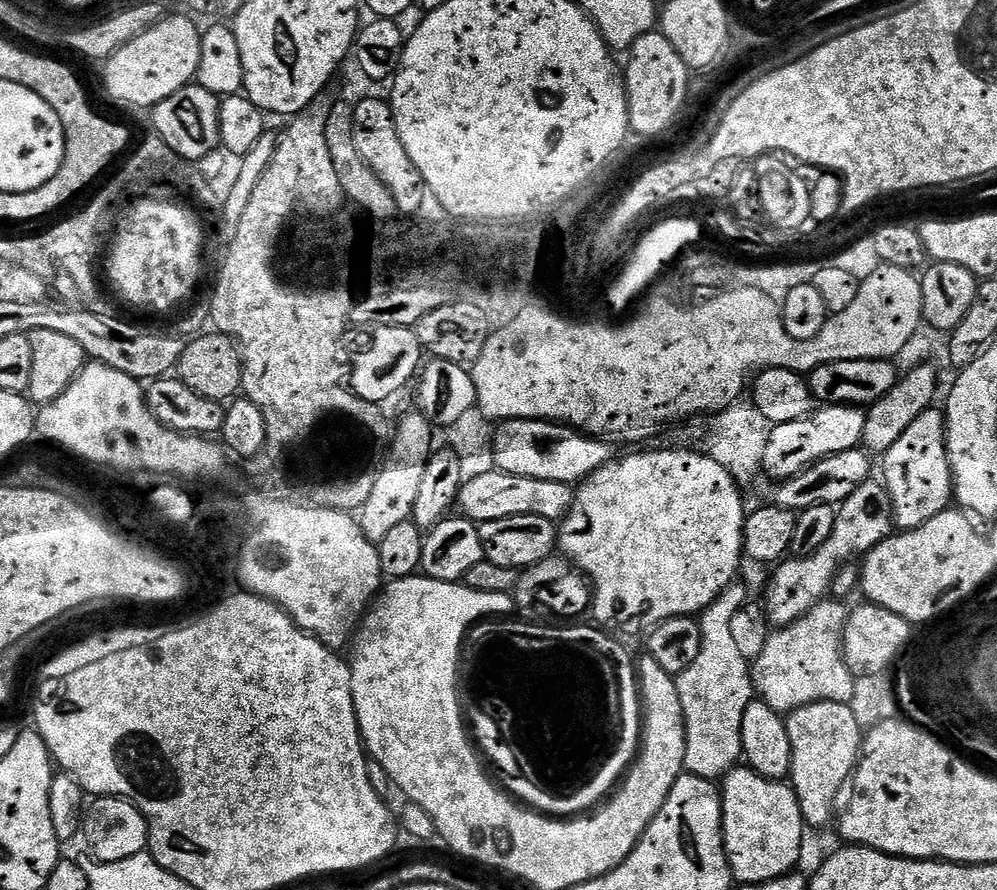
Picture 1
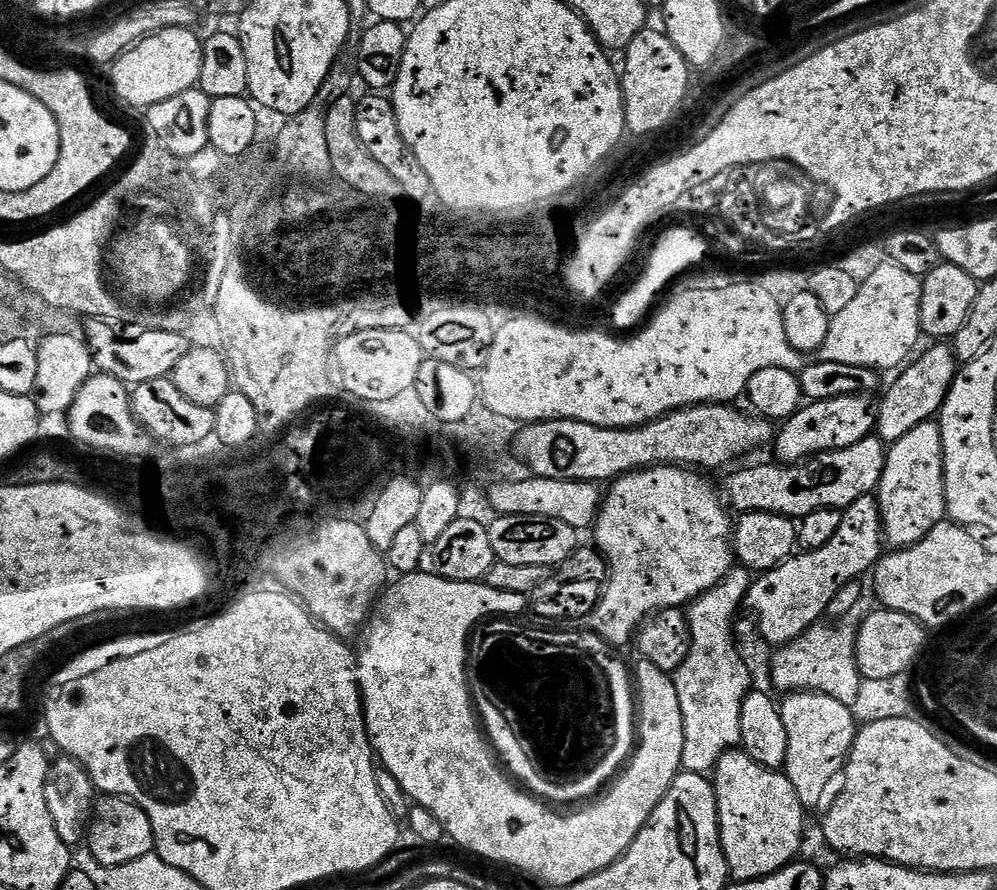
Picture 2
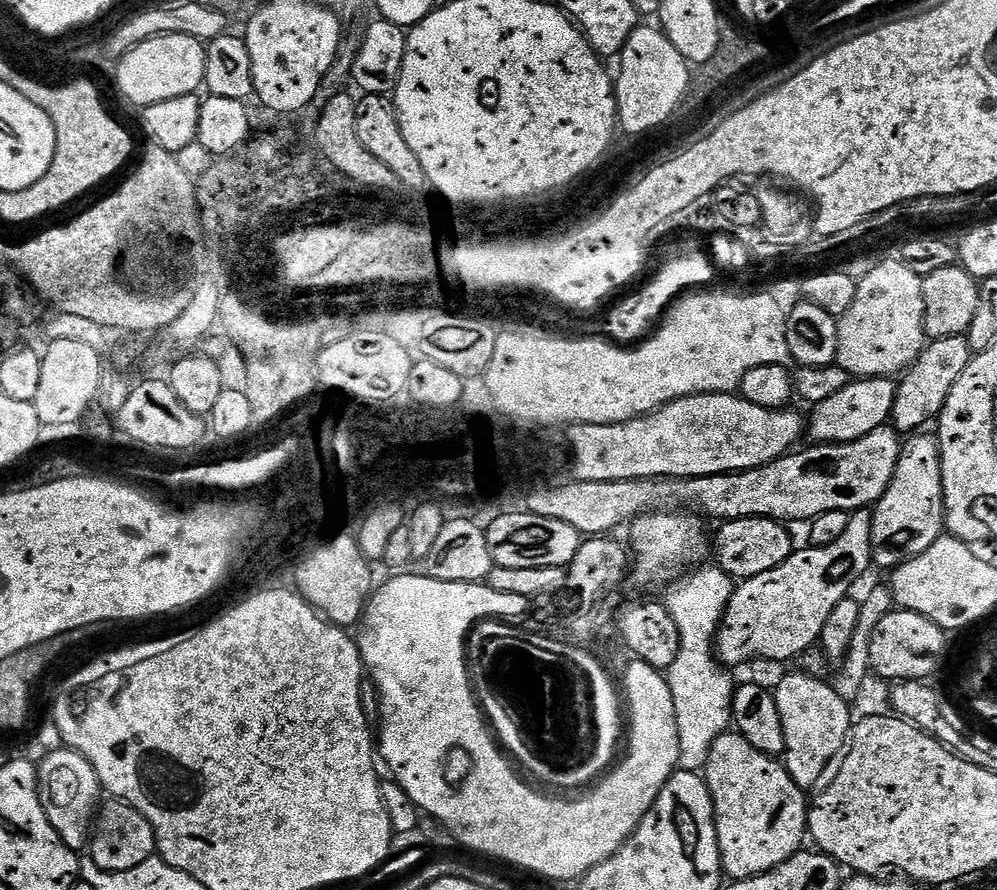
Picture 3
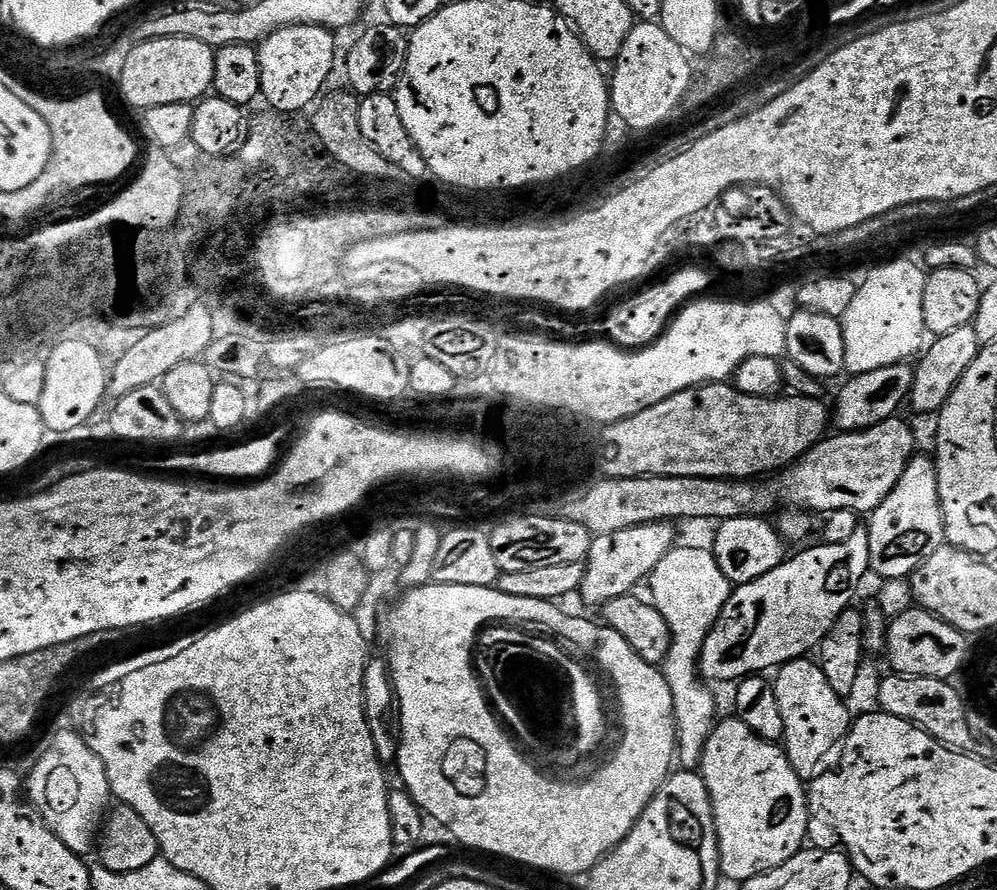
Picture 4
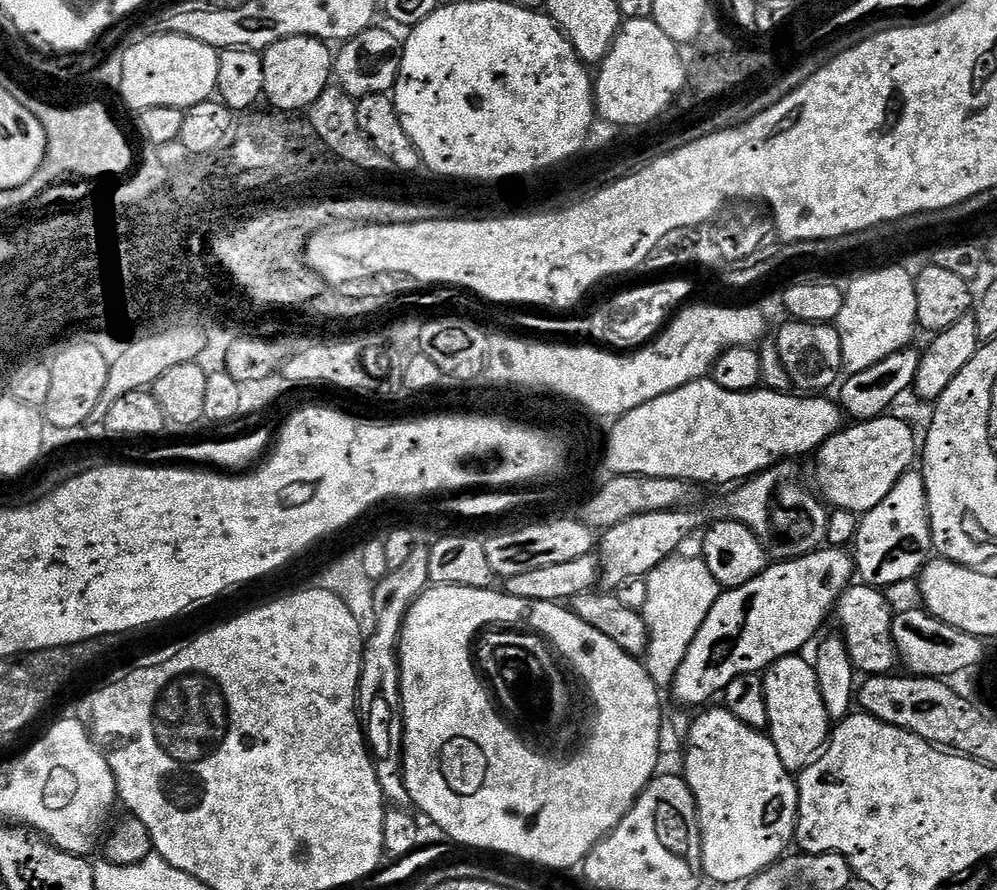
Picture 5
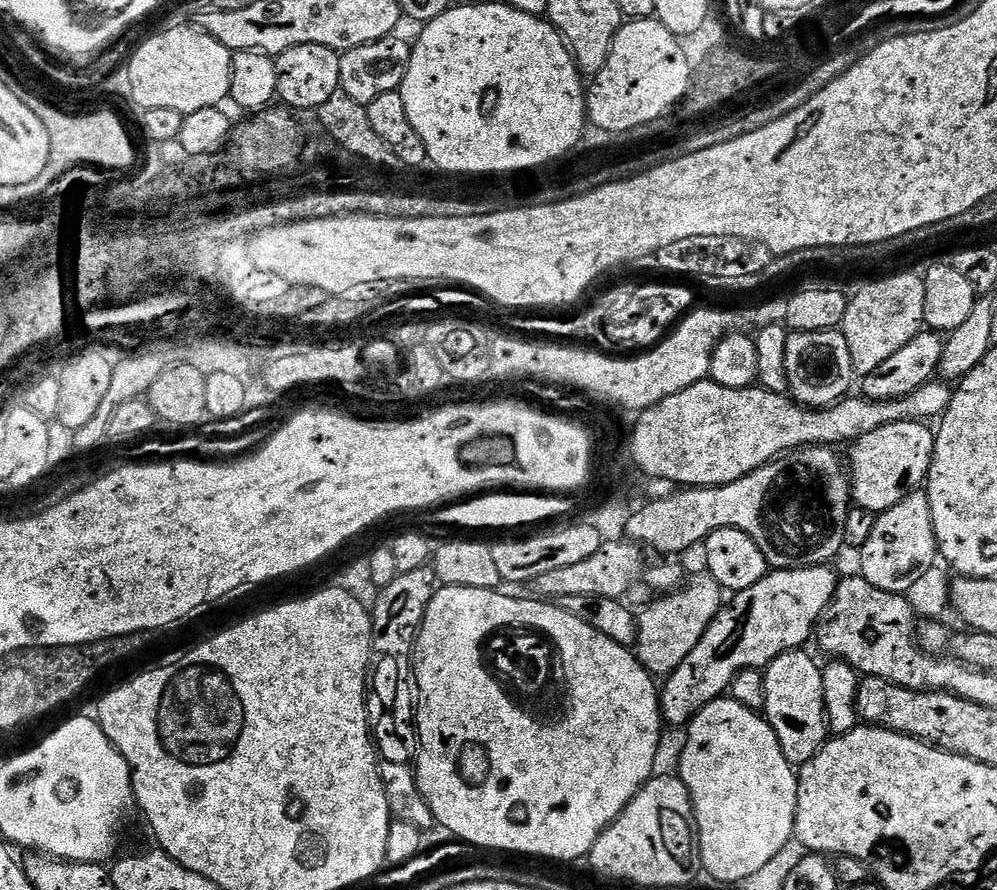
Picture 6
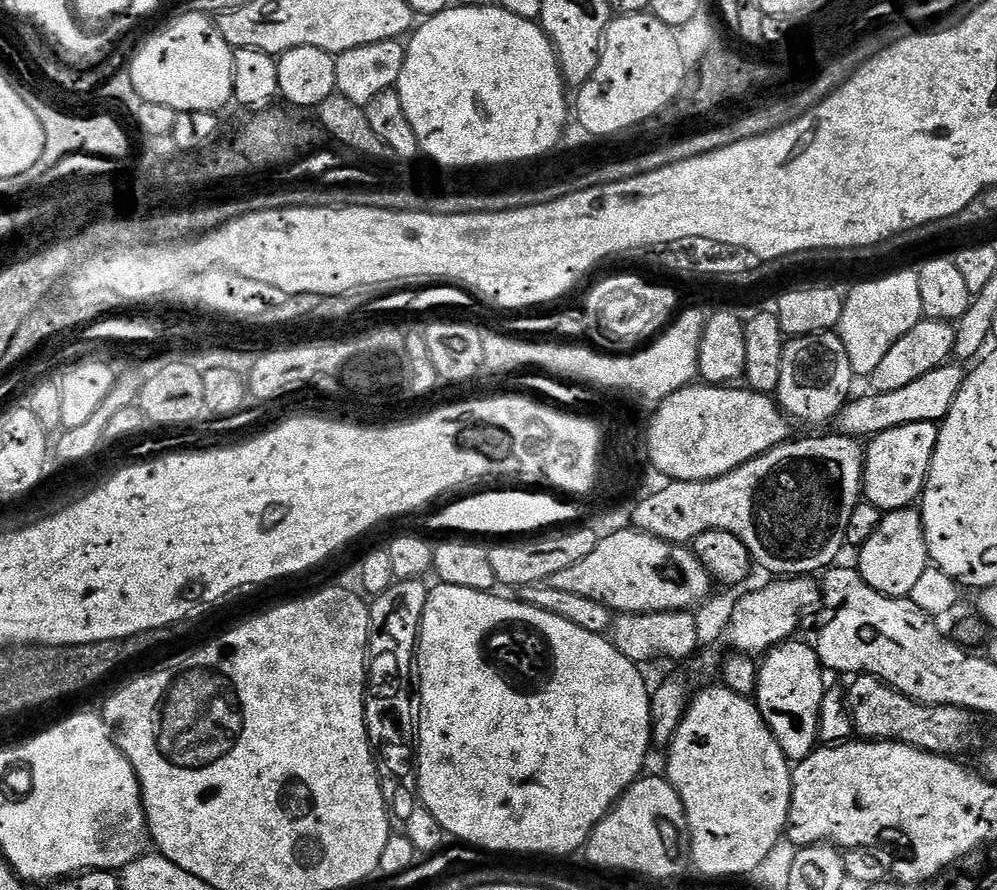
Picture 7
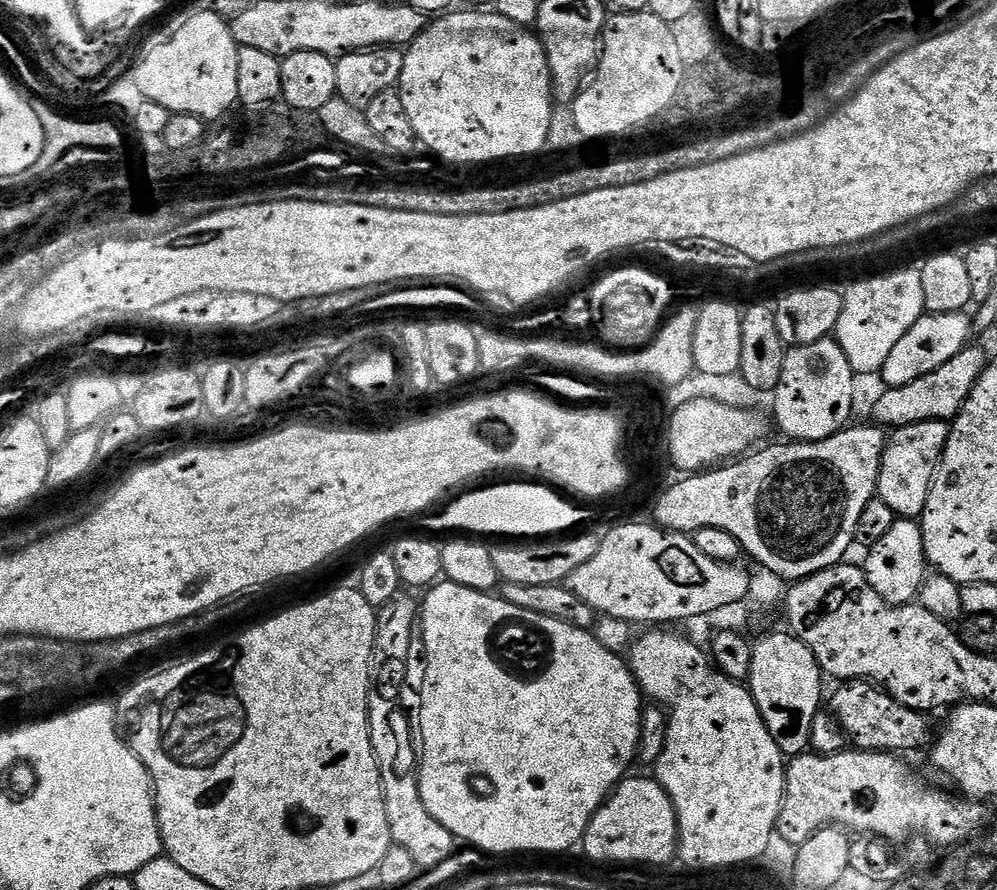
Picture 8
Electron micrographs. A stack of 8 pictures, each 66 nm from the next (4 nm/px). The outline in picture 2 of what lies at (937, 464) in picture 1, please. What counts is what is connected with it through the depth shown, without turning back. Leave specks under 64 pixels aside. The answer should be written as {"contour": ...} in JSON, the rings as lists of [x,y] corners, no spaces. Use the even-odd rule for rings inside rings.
{"contour":[[[931,419],[922,426],[914,426],[914,430],[910,430],[910,434],[905,434],[903,438],[898,438],[898,442],[890,445],[887,454],[886,466],[880,479],[878,499],[887,547],[899,550],[925,540],[934,530],[934,526],[938,526],[940,521],[945,519],[948,510],[944,493],[944,451],[942,450],[942,434],[939,423],[935,419]]]}

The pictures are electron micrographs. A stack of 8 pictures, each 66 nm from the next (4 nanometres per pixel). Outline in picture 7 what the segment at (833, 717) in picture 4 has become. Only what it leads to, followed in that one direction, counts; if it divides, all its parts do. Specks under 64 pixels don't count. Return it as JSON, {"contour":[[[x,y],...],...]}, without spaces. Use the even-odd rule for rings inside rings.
{"contour":[[[800,638],[785,640],[783,644],[776,645],[763,660],[759,665],[760,676],[756,680],[754,703],[768,723],[768,729],[774,734],[778,746],[782,746],[784,757],[789,762],[805,760],[818,747],[820,707],[826,691],[825,669],[816,649]]]}

